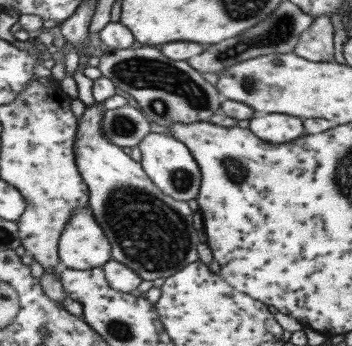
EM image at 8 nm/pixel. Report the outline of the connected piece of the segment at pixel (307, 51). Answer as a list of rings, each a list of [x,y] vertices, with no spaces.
[[[318,16],[314,18],[311,26],[299,35],[292,52],[310,62],[332,62],[332,40],[333,27],[329,17]]]

